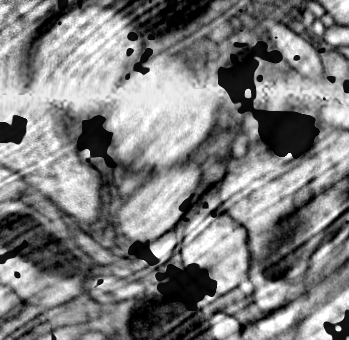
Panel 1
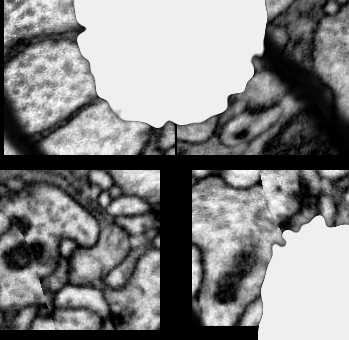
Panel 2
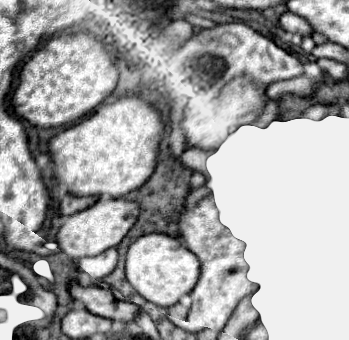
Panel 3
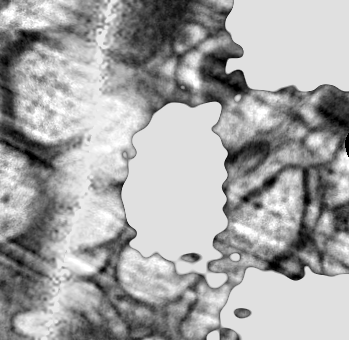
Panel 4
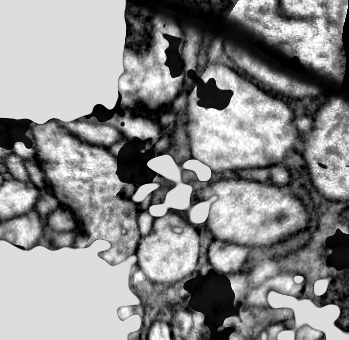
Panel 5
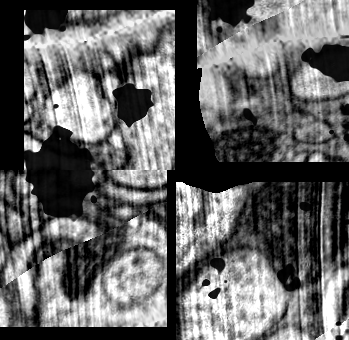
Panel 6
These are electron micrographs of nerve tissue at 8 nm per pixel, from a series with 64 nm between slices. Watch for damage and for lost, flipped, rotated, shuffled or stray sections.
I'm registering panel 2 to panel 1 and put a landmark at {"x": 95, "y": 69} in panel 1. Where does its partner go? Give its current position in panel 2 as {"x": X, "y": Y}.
{"x": 61, "y": 94}

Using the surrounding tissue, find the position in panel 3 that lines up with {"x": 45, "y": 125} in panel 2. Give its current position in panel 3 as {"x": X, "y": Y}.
{"x": 69, "y": 117}

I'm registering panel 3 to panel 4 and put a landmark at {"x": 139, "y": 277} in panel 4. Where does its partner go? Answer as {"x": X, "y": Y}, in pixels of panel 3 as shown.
{"x": 144, "y": 275}

